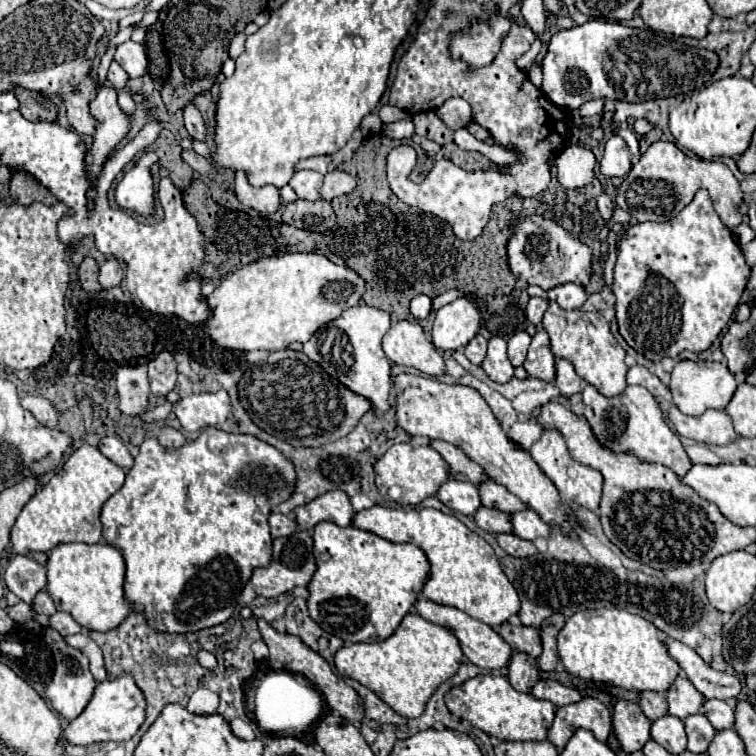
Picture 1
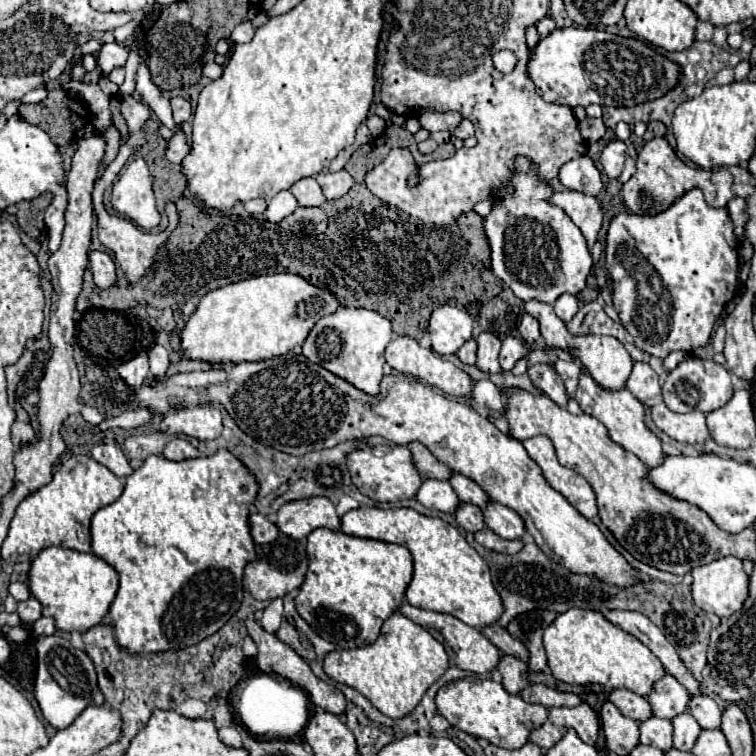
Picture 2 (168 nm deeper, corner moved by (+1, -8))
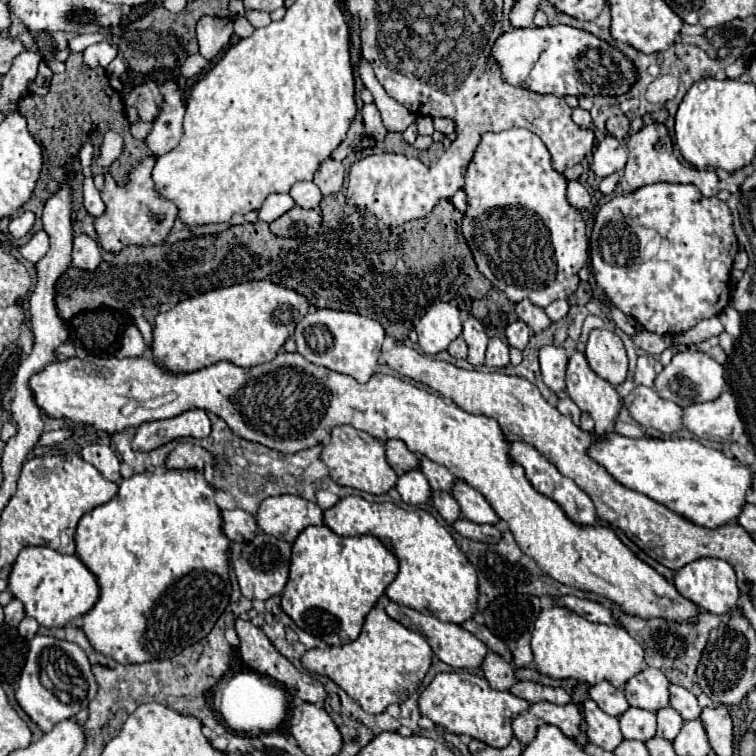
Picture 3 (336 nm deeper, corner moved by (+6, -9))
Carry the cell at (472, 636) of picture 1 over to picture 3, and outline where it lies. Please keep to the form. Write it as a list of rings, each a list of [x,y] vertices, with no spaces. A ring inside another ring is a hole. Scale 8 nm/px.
[[[389,603],[385,607],[387,615],[395,621],[399,621],[403,627],[415,631],[415,633],[421,633],[427,643],[431,645],[433,653],[447,665],[451,665],[453,669],[475,669],[481,665],[483,657],[487,655],[487,647],[485,643],[481,643],[475,635],[471,635],[469,631],[465,631],[461,625],[455,625],[455,623],[443,623],[439,619],[435,619],[433,615],[425,615],[425,613],[419,613],[415,609],[409,609],[405,605],[399,605],[399,603]]]

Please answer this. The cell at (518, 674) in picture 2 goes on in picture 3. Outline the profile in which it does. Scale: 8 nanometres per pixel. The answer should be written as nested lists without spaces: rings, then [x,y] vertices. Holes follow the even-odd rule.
[[[489,651],[481,663],[481,669],[483,669],[483,677],[487,679],[487,683],[493,687],[493,689],[499,689],[499,691],[507,691],[513,683],[515,683],[515,675],[513,675],[513,667],[509,663],[505,663],[501,659],[501,655]]]

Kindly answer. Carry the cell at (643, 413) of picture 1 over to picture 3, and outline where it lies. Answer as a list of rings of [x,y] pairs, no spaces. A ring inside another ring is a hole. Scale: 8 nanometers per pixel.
[[[573,351],[569,355],[567,371],[565,371],[565,391],[569,399],[581,409],[591,413],[595,421],[597,435],[613,431],[613,423],[621,409],[617,389],[601,379],[587,363],[587,357],[581,351]]]

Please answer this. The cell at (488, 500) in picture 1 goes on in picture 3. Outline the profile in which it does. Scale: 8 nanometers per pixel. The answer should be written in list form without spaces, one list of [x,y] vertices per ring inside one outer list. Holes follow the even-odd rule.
[[[419,457],[419,469],[427,477],[431,489],[435,491],[449,491],[449,483],[453,483],[453,475],[447,467],[429,461],[427,457]]]

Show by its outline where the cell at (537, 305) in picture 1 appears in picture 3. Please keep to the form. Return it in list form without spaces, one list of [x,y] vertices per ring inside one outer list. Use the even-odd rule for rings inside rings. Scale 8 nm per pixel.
[[[515,321],[511,323],[507,329],[505,329],[505,337],[507,337],[507,343],[509,347],[515,347],[515,349],[525,349],[529,337],[531,337],[531,329],[523,323],[523,321]]]

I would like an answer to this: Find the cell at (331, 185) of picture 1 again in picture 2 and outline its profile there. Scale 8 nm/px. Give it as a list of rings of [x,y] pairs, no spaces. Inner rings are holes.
[[[340,170],[340,172],[334,172],[334,174],[318,174],[316,180],[318,180],[326,200],[336,200],[336,198],[344,196],[354,184],[352,176],[346,170]]]

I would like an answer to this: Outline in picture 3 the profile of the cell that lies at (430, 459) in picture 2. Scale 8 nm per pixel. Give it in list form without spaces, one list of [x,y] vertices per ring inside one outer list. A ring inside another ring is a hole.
[[[389,439],[385,441],[385,457],[387,463],[397,471],[411,471],[411,469],[419,469],[417,467],[417,455],[413,455],[405,443],[401,443],[399,439]]]

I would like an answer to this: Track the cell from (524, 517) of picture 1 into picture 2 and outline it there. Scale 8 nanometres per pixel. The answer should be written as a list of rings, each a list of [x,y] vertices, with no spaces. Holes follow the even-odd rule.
[[[490,502],[484,508],[484,520],[486,520],[486,526],[490,526],[490,530],[494,530],[498,536],[506,540],[520,540],[526,534],[526,526],[520,514],[502,504]]]

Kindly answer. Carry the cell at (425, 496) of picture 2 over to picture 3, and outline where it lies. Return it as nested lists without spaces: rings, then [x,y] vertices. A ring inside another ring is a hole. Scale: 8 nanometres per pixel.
[[[417,469],[399,475],[395,489],[401,495],[401,501],[411,503],[411,505],[427,503],[431,497],[431,487],[429,487],[425,475],[421,475],[421,471],[417,471]]]

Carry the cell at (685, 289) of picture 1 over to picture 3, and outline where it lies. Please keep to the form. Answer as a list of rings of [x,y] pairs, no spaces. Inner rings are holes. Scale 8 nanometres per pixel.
[[[653,183],[653,185],[643,185],[631,193],[617,195],[611,201],[603,203],[601,209],[595,215],[593,231],[591,231],[591,271],[595,277],[597,287],[607,295],[607,299],[621,309],[625,315],[633,317],[645,331],[657,333],[657,335],[675,335],[683,333],[691,327],[695,327],[699,321],[709,319],[713,315],[719,315],[727,305],[729,305],[729,273],[733,259],[739,251],[737,247],[737,237],[733,233],[733,223],[731,223],[731,211],[725,201],[717,197],[705,197],[695,185],[673,185],[673,183]]]

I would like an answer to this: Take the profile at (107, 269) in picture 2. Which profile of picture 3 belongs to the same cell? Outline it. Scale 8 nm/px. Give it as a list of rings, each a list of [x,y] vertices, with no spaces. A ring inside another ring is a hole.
[[[77,235],[73,239],[71,263],[73,263],[73,267],[93,271],[101,263],[101,253],[99,253],[97,241],[91,239],[89,235]]]

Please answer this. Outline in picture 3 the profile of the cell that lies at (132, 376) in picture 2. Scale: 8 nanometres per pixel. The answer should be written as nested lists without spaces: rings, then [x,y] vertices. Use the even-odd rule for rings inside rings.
[[[129,325],[125,331],[123,331],[123,337],[121,337],[121,349],[117,351],[117,357],[139,357],[147,351],[147,345],[143,341],[143,335],[141,331],[135,327],[135,325]]]

